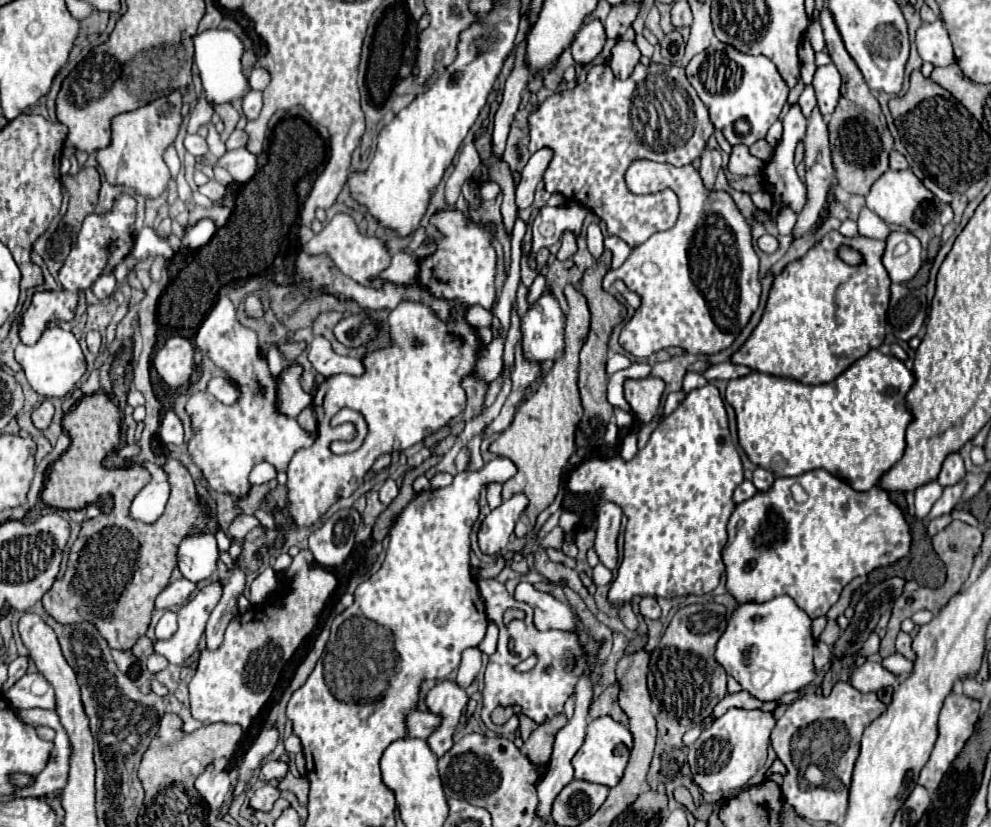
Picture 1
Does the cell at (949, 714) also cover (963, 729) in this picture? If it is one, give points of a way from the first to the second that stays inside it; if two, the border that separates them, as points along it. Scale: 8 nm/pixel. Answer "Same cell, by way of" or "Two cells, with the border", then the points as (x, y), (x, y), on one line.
Same cell, by way of (955, 721)

